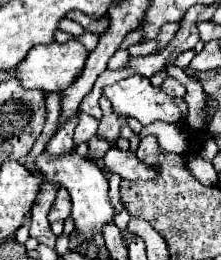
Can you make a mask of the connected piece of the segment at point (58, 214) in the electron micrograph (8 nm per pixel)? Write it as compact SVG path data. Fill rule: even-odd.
M59 189L59 193L57 193L57 199L55 199L55 205L53 205L53 209L49 211L49 221L53 223L53 221L63 221L63 219L67 219L69 217L69 213L71 213L71 201L69 201L69 193L67 193L67 189Z

